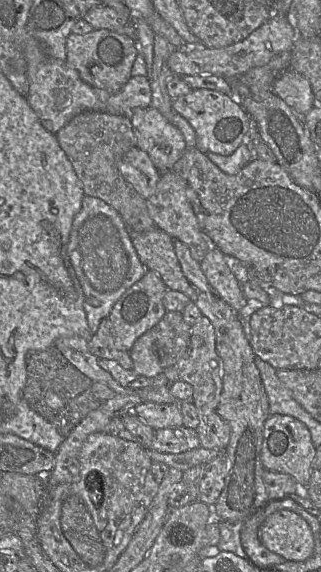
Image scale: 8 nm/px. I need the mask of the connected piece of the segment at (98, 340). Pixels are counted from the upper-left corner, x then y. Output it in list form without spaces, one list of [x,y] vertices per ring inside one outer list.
[[[109,316],[100,322],[97,332],[88,341],[88,347],[98,359],[115,360],[126,370],[133,370],[134,368],[130,353],[119,350],[114,345]]]

